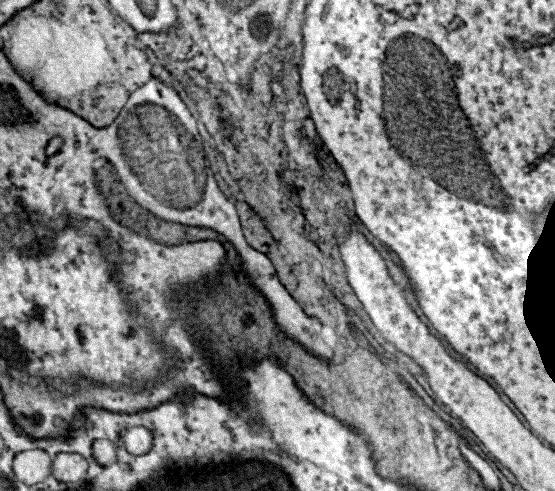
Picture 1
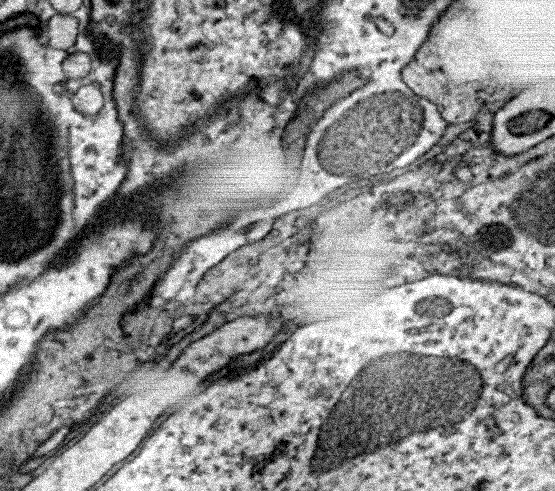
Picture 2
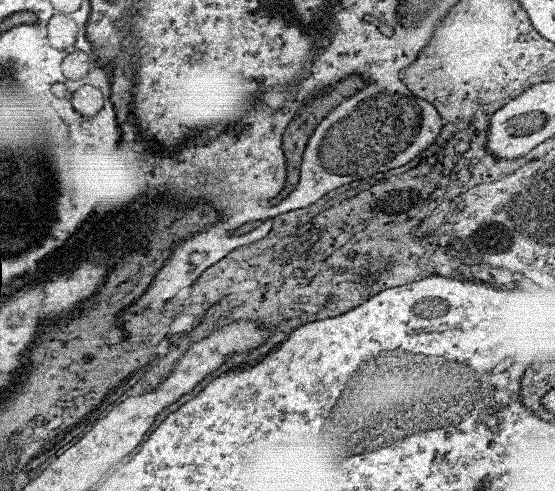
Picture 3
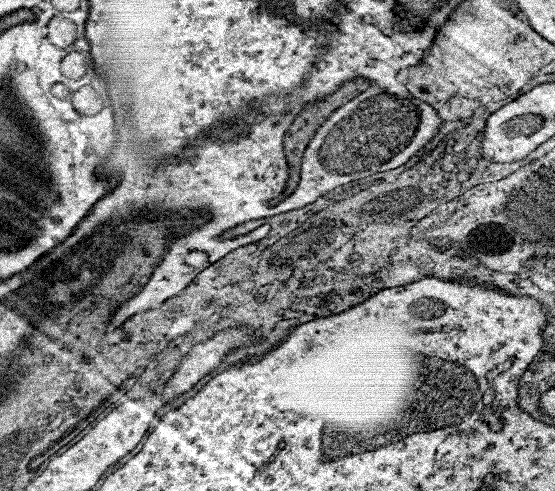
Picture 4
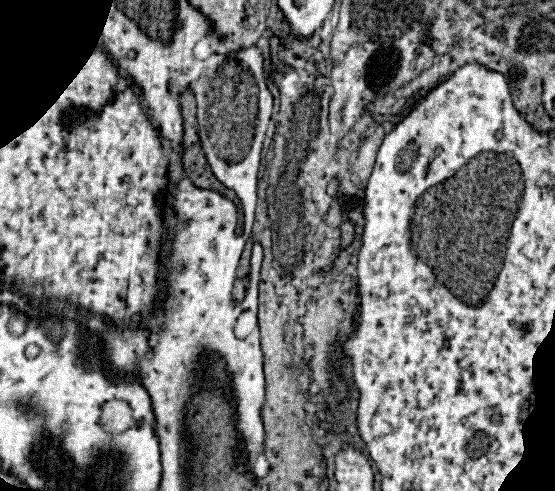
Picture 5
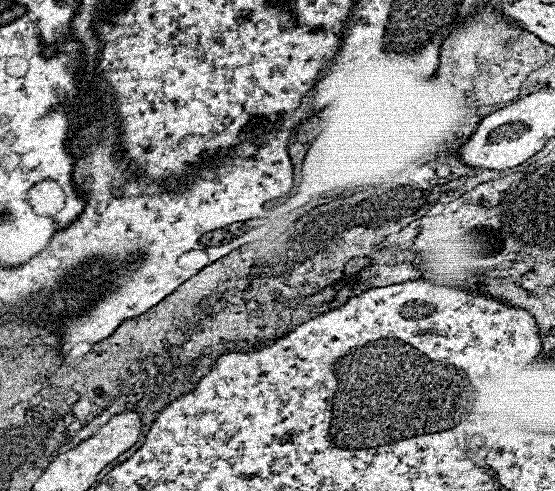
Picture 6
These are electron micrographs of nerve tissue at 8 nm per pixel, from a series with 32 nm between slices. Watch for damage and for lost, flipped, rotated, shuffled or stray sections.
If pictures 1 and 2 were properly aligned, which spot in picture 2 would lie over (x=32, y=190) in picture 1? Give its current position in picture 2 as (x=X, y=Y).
(x=341, y=2)

